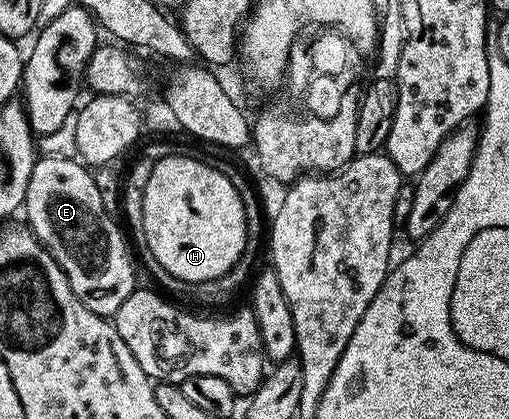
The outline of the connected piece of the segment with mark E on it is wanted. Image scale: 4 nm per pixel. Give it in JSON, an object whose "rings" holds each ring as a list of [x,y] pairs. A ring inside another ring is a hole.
{"rings":[[[36,158],[33,177],[29,177],[25,212],[27,211],[27,219],[31,222],[30,230],[43,244],[44,249],[54,257],[57,265],[61,265],[65,277],[69,277],[69,285],[73,293],[77,293],[80,301],[93,313],[113,317],[117,309],[121,309],[121,305],[125,305],[125,301],[137,289],[135,263],[131,260],[132,248],[121,227],[119,232],[118,225],[111,220],[114,218],[105,209],[101,201],[101,193],[95,184],[95,175],[74,158],[44,158]]]}

